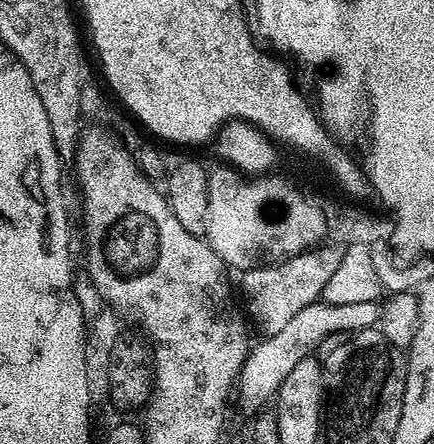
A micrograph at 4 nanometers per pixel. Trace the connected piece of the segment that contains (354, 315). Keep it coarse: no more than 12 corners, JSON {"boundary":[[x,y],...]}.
{"boundary":[[378,301],[296,312],[249,350],[236,397],[254,415],[335,333],[379,324]]}

